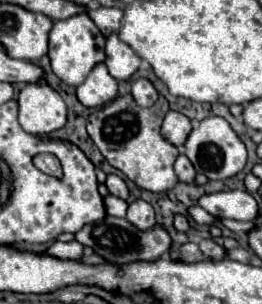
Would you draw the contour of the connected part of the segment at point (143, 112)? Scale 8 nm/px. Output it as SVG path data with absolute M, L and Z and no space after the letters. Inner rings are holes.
M130 94L114 98L110 104L94 110L88 118L88 134L100 148L104 158L124 172L136 186L150 192L168 192L176 186L178 176L174 172L174 160L178 158L178 148L160 136L160 124L166 116L168 100L160 98L150 108L140 108Z

